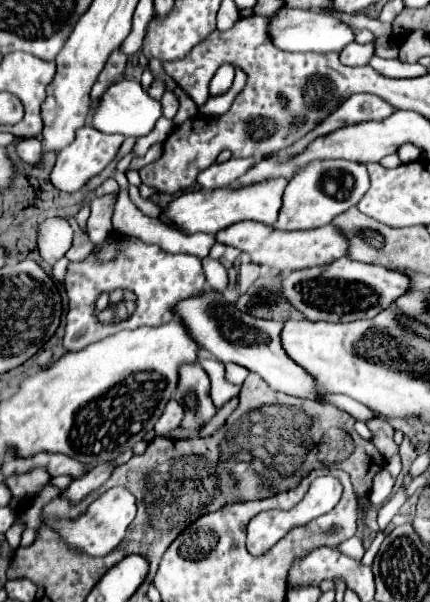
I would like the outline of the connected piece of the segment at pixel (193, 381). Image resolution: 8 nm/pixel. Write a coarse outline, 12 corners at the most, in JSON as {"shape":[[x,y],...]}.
{"shape":[[200,365],[180,367],[174,397],[194,437],[214,415],[210,379]]}

